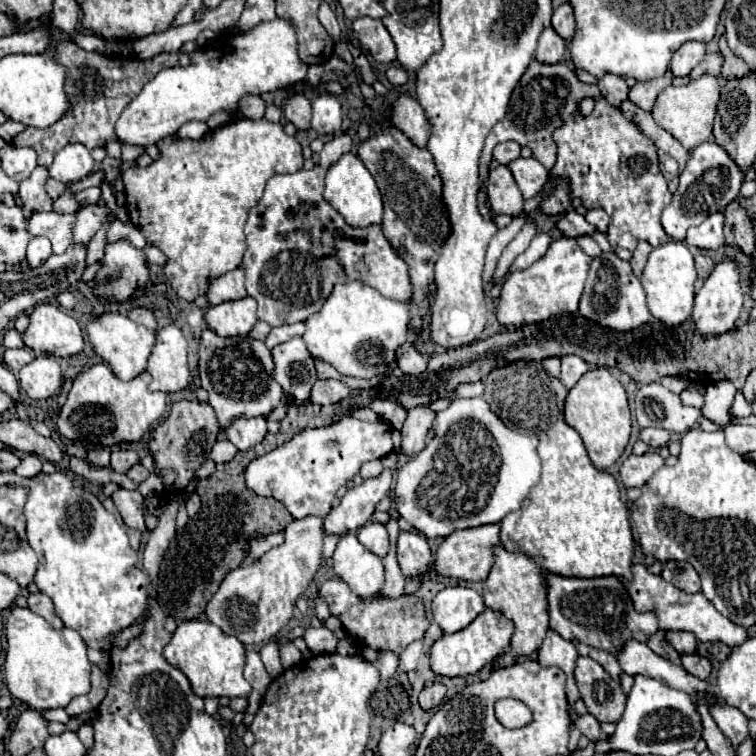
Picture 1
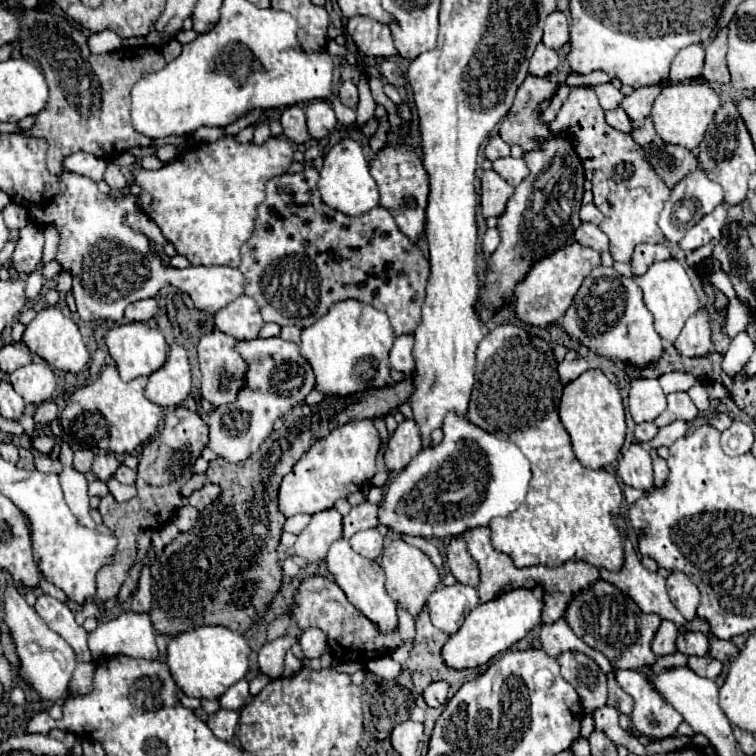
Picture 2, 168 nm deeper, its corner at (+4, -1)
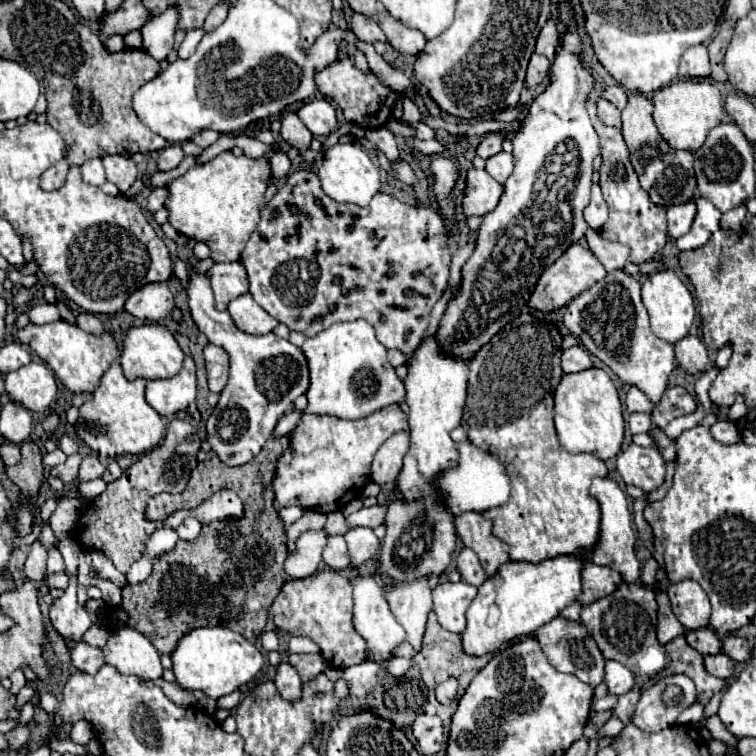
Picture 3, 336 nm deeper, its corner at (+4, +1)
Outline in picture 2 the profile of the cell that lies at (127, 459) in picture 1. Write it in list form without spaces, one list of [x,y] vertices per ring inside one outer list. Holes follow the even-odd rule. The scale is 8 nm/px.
[[[101,450],[101,452],[95,456],[95,460],[93,460],[91,472],[95,474],[97,480],[107,480],[107,478],[111,478],[111,476],[115,474],[115,468],[117,468],[119,464],[121,464],[121,462],[117,460],[115,454]]]

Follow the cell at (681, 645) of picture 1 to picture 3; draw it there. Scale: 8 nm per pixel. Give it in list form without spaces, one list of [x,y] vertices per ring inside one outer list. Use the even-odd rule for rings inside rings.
[[[711,628],[689,630],[689,632],[685,632],[685,638],[687,638],[687,644],[701,654],[719,654],[721,652],[721,640]]]

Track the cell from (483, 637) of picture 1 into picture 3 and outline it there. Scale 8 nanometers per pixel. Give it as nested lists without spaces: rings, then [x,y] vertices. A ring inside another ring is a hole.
[[[557,556],[541,564],[511,562],[479,586],[477,598],[467,608],[467,628],[461,634],[463,650],[471,656],[495,652],[513,638],[533,634],[539,626],[551,622],[565,606],[581,594],[581,558]]]

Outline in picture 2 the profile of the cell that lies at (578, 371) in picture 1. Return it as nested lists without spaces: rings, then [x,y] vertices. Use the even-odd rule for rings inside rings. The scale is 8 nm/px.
[[[569,350],[565,360],[559,364],[559,376],[561,376],[561,382],[563,384],[569,384],[571,380],[575,380],[577,376],[581,376],[585,370],[589,370],[587,366],[587,360],[575,352],[575,350]]]

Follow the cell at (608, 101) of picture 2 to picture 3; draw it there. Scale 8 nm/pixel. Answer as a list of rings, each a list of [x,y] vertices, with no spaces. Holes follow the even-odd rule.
[[[607,86],[601,96],[605,100],[609,100],[613,106],[617,106],[619,110],[623,110],[625,104],[627,104],[627,92],[621,86]]]

